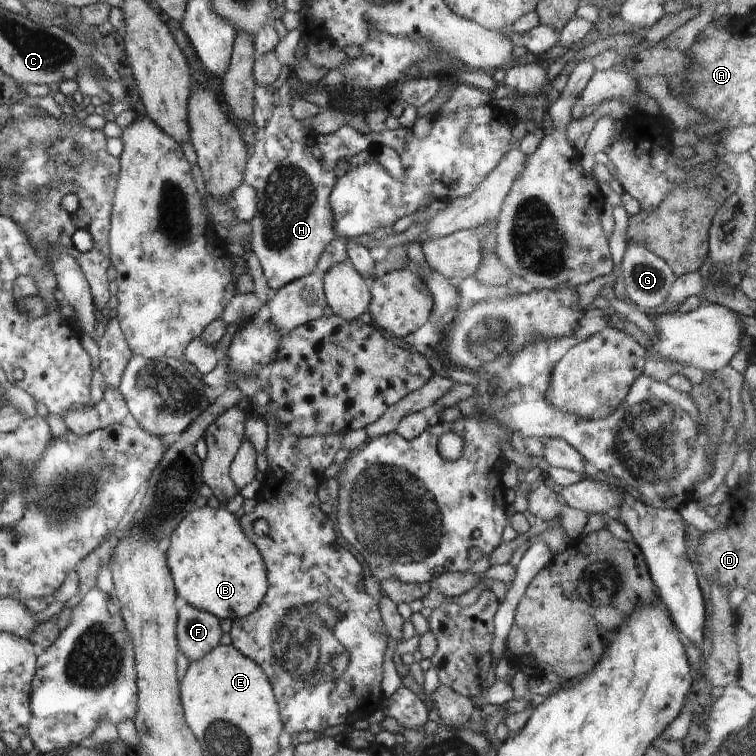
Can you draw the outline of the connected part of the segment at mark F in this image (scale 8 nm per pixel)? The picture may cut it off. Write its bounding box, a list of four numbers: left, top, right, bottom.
[177,604,223,662]

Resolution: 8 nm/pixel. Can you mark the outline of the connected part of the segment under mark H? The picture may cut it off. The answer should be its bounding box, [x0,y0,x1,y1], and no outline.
[243,93,338,291]

